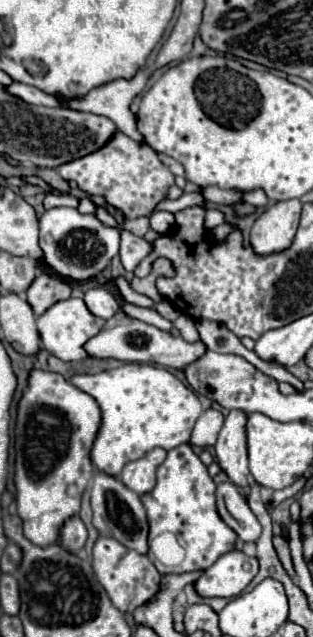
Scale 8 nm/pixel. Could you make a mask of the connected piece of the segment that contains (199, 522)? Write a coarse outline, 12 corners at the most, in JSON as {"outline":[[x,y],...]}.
{"outline":[[188,443],[168,451],[142,495],[150,539],[174,533],[186,555],[160,573],[208,569],[238,537]]}

